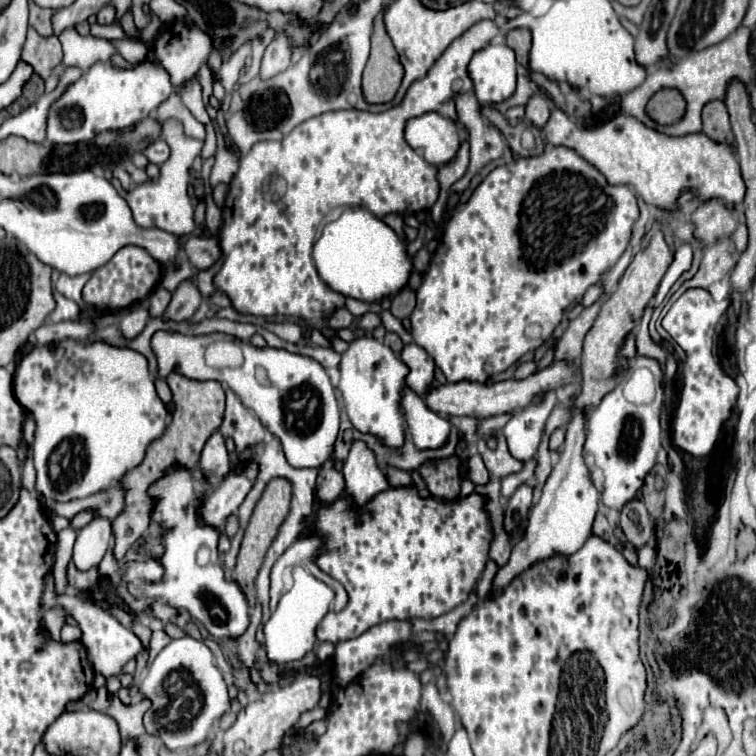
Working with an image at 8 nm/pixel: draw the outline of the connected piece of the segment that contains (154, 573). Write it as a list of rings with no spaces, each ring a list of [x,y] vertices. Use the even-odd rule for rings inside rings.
[[[139,558],[127,566],[123,582],[143,582],[143,580],[159,580],[163,576],[163,568],[155,558]]]

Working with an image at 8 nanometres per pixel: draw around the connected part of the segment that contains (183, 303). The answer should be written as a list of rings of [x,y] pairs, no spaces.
[[[185,280],[173,292],[173,298],[171,298],[163,318],[177,320],[177,322],[191,320],[193,314],[197,312],[197,308],[201,306],[201,302],[203,302],[203,296],[201,296],[197,284],[193,280]]]

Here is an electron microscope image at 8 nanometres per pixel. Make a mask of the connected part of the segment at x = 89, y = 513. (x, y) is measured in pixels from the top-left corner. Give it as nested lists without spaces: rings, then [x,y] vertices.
[[[83,510],[83,512],[75,514],[75,518],[69,522],[69,526],[71,526],[73,530],[81,530],[81,528],[83,528],[83,526],[87,526],[95,516],[97,516],[97,514],[95,514],[95,510]]]

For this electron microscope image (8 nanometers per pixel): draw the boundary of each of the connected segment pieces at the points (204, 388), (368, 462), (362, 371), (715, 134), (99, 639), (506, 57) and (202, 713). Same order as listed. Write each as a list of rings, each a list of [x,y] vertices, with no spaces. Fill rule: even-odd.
[[[171,374],[167,378],[167,384],[173,392],[173,404],[175,404],[173,420],[171,420],[169,428],[165,430],[165,434],[161,438],[157,438],[155,442],[151,442],[143,462],[139,466],[135,466],[133,470],[129,470],[121,480],[121,486],[125,488],[125,510],[113,520],[113,536],[115,536],[115,548],[117,548],[115,560],[121,560],[125,556],[125,552],[149,528],[149,512],[153,506],[153,500],[147,496],[149,484],[155,482],[157,478],[161,478],[171,464],[195,468],[199,454],[203,450],[203,444],[221,426],[221,420],[223,420],[225,392],[219,382],[197,382],[197,380],[183,378],[181,374]]]
[[[363,440],[353,442],[343,464],[343,476],[345,492],[351,494],[359,506],[365,506],[375,494],[389,488],[385,474],[377,466],[375,452]]]
[[[359,332],[355,340],[349,344],[349,348],[343,352],[339,370],[341,370],[339,392],[345,404],[345,412],[353,422],[353,426],[359,432],[377,434],[387,446],[399,448],[405,436],[399,400],[401,400],[401,386],[407,376],[407,366],[389,346],[377,342],[375,338],[367,338],[363,332]]]
[[[711,100],[703,108],[703,132],[711,140],[723,142],[729,132],[729,114],[723,100]]]
[[[53,576],[47,578],[47,594],[43,596],[43,608],[53,608],[53,606],[61,606],[65,608],[79,624],[81,628],[81,642],[83,646],[87,648],[87,654],[89,654],[89,662],[91,666],[95,668],[95,672],[103,674],[105,678],[111,678],[111,676],[119,676],[123,672],[123,666],[133,660],[143,648],[141,648],[141,642],[139,638],[129,630],[125,628],[123,624],[117,622],[115,616],[111,616],[109,612],[105,612],[103,608],[95,606],[93,602],[89,600],[83,600],[81,596],[77,594],[63,594],[63,596],[55,596],[53,594]]]
[[[491,44],[469,62],[469,74],[479,102],[503,102],[515,92],[515,54],[507,44]]]
[[[191,636],[171,640],[159,652],[139,690],[153,702],[151,710],[143,716],[145,730],[159,736],[169,750],[181,750],[205,742],[223,712],[229,710],[227,684],[221,670],[213,664],[211,650],[205,642]]]

